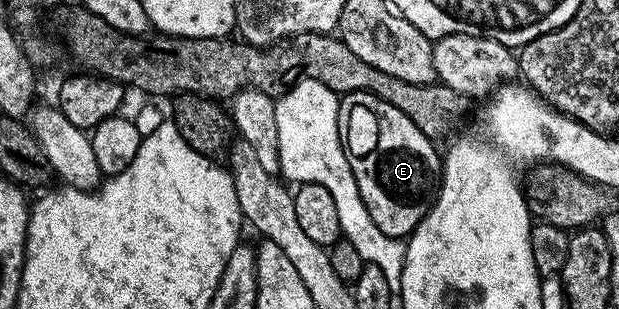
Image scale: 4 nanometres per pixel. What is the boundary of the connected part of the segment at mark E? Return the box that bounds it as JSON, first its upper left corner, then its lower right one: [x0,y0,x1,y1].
[338,91,443,240]

